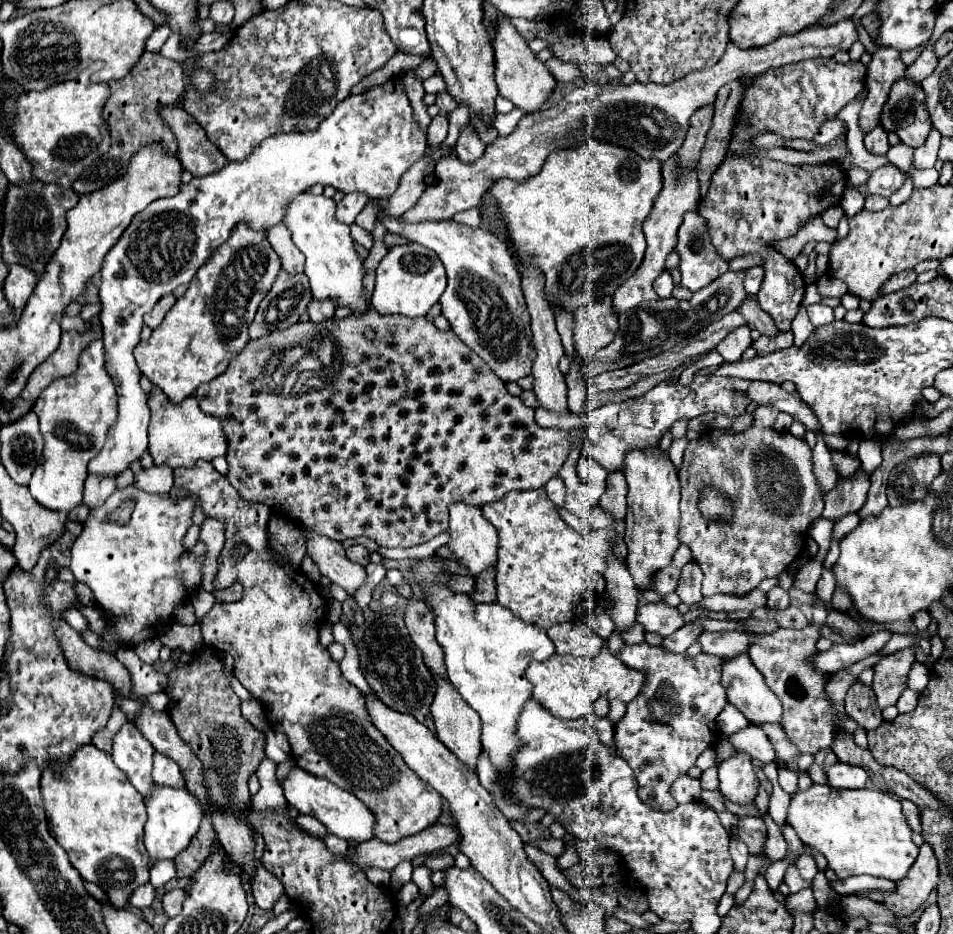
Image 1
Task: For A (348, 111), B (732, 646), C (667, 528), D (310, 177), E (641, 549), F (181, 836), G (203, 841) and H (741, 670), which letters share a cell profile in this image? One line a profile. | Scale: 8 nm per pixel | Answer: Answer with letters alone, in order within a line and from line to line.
A D
B
C E
F
G
H

